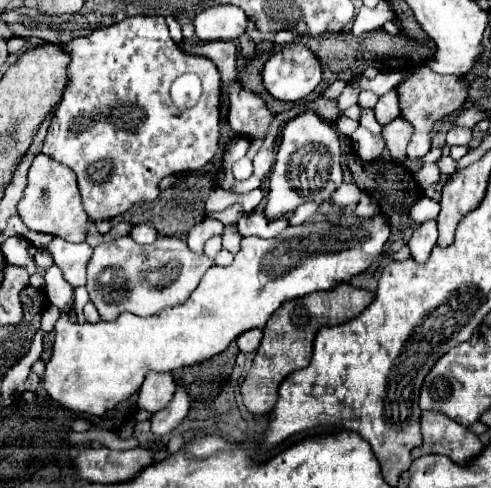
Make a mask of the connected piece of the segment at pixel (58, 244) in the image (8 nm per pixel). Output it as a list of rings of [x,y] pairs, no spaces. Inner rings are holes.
[[[54,238],[48,244],[48,252],[54,258],[54,264],[62,270],[64,278],[76,288],[86,284],[86,264],[92,256],[92,246],[88,242],[68,242],[62,238]]]

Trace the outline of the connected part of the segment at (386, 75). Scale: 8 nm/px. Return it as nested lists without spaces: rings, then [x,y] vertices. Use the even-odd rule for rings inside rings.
[[[380,72],[372,80],[366,78],[366,76],[360,76],[358,78],[358,84],[360,84],[360,90],[372,90],[374,94],[382,96],[388,90],[396,88],[396,84],[400,84],[402,80],[404,80],[404,74],[402,72]]]

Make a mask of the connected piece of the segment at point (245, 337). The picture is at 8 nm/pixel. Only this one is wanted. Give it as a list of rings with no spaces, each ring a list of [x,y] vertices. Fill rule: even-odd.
[[[252,328],[252,330],[242,332],[242,334],[238,336],[238,348],[240,348],[242,352],[252,352],[252,350],[258,348],[260,340],[262,340],[262,330],[260,330],[260,328]]]

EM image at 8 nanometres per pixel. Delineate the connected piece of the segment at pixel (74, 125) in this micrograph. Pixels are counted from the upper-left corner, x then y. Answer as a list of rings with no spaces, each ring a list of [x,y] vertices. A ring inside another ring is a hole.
[[[130,16],[88,36],[70,40],[62,48],[70,54],[68,86],[48,128],[42,152],[76,172],[84,210],[90,220],[106,220],[126,212],[136,202],[154,200],[158,196],[158,182],[164,176],[200,170],[214,158],[220,138],[220,72],[212,60],[182,52],[170,38],[164,16]],[[184,72],[198,74],[204,92],[196,106],[178,110],[170,98],[170,84]]]

